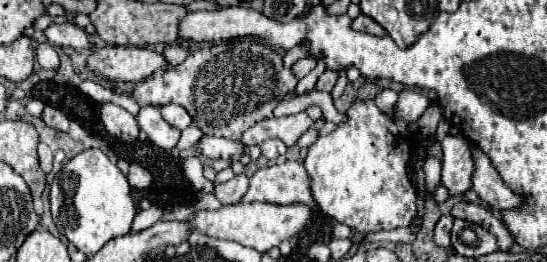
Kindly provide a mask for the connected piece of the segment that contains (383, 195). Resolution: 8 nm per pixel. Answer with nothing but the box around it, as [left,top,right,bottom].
[304,89,430,235]

